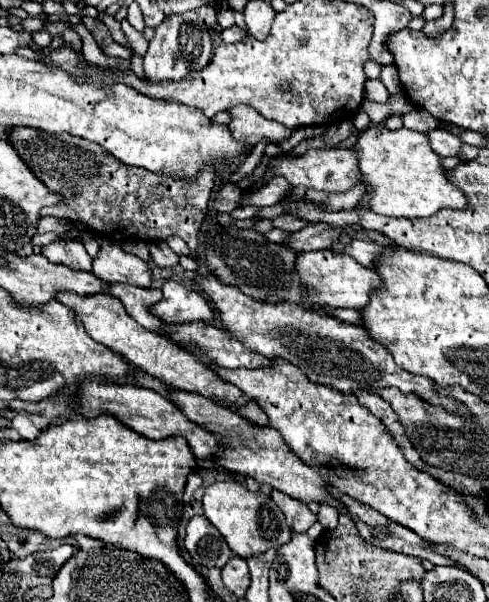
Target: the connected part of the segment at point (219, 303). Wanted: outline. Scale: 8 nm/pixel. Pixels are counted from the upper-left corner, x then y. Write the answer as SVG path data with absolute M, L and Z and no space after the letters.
M214 275L198 277L198 283L200 291L206 293L208 299L214 303L214 309L218 311L224 329L238 335L238 339L242 339L242 343L252 351L258 351L268 359L282 359L296 365L314 383L322 383L336 391L348 393L356 389L376 391L394 385L404 393L420 395L430 405L442 405L450 413L456 413L460 417L472 417L470 409L464 403L458 403L452 397L438 395L438 385L434 383L434 379L428 379L424 375L418 377L400 369L394 363L390 351L386 351L386 347L380 347L378 341L372 341L370 333L360 325L350 325L334 317L302 309L296 303L254 301L242 295L238 287L222 285Z

